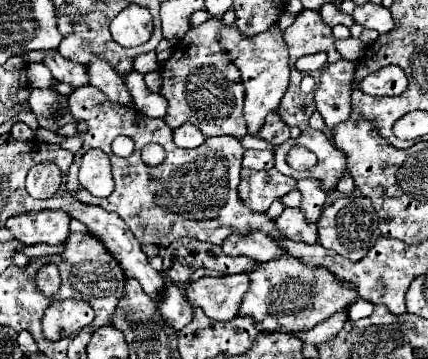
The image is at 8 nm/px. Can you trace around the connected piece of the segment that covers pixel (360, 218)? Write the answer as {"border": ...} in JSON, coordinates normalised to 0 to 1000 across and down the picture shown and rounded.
{"border":[[[806,543],[778,560],[769,577],[750,588],[750,604],[741,616],[741,643],[745,643],[745,677],[755,688],[787,699],[792,710],[820,727],[839,727],[848,710],[857,710],[857,699],[876,682],[876,671],[890,655],[881,588],[867,554],[857,554],[853,543]]]}

